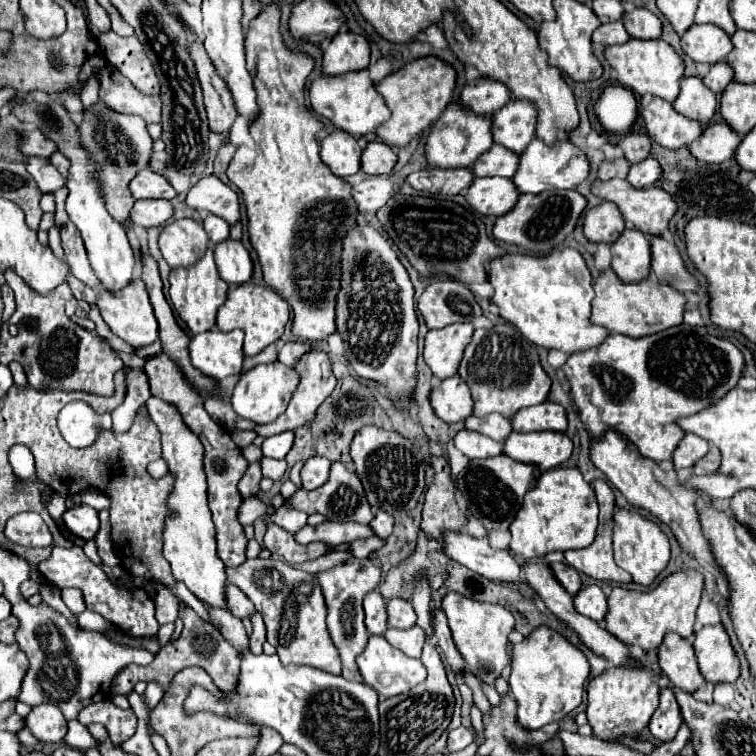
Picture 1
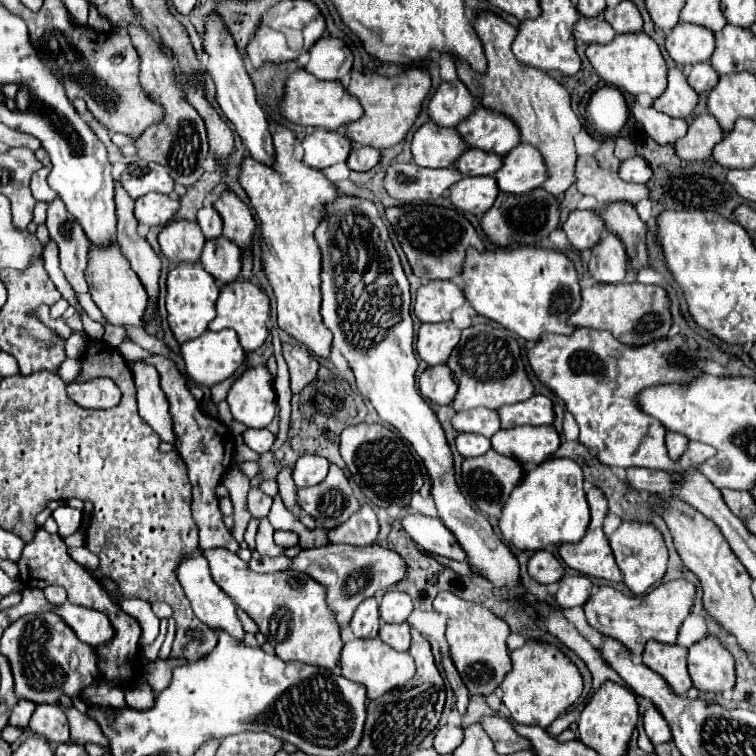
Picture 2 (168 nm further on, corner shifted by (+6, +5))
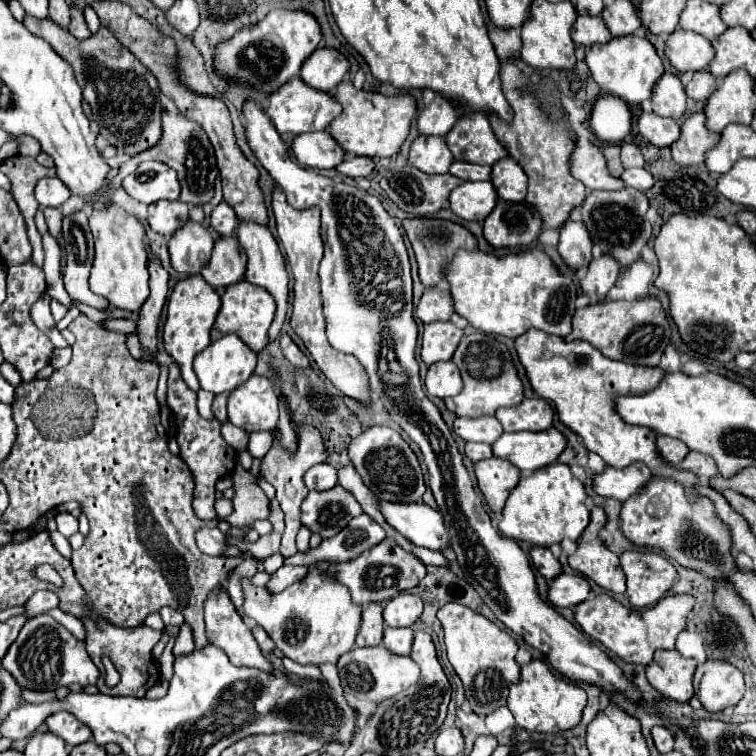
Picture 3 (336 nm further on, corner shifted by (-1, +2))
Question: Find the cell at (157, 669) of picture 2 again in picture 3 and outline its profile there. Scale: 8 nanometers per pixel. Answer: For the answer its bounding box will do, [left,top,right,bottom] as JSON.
[174,622,194,656]

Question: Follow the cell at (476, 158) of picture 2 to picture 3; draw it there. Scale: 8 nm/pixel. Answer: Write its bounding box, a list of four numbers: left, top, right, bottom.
[450,162,490,180]

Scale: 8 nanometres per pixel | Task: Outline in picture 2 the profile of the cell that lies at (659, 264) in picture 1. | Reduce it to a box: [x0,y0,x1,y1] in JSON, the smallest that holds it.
[599,203,651,267]

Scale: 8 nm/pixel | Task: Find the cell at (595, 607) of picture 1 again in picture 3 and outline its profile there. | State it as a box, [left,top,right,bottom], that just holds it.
[548,572,590,608]

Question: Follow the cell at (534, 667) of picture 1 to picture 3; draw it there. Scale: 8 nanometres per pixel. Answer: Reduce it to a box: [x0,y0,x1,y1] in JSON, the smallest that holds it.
[508,660,586,734]

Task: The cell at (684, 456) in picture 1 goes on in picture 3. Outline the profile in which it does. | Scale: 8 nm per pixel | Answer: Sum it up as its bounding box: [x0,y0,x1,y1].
[656,436,688,466]

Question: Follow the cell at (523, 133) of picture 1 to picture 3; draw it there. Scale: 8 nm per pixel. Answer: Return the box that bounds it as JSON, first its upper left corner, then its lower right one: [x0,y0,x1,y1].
[446,112,508,166]

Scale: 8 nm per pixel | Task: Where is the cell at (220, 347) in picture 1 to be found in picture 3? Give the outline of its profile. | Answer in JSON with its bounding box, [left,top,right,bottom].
[194,334,256,394]

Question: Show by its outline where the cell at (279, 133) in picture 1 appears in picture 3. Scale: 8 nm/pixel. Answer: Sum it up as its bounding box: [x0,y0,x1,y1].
[272,188,370,404]

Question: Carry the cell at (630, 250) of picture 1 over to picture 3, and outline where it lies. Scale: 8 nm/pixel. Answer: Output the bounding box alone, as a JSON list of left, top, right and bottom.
[580,244,620,304]

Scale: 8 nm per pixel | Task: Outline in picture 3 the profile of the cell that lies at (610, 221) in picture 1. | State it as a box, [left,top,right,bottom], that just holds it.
[558,220,592,270]

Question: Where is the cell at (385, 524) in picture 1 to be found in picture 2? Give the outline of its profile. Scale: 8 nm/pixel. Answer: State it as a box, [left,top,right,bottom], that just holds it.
[327,505,379,547]

